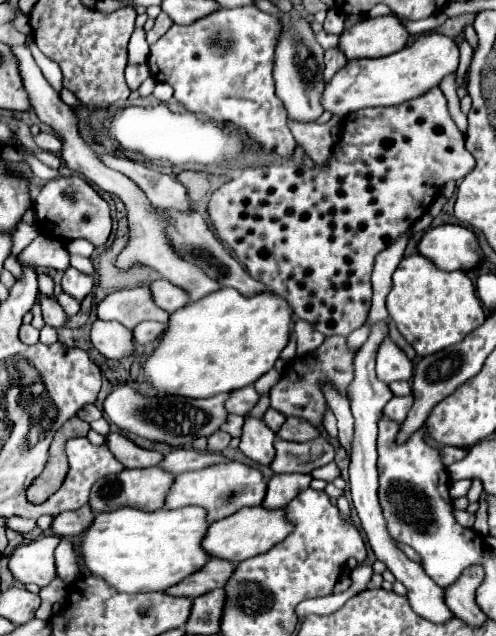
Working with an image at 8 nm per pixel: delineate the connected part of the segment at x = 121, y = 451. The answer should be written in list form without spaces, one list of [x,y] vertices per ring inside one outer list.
[[[110,432],[106,436],[106,446],[110,448],[110,452],[116,456],[116,460],[120,460],[120,464],[124,468],[146,468],[146,466],[156,466],[162,460],[160,452],[154,450],[144,450],[140,446],[136,446],[132,440],[124,438],[122,434],[114,434]]]

